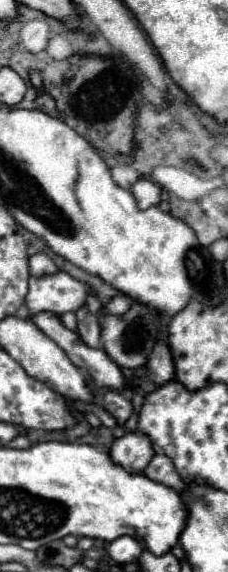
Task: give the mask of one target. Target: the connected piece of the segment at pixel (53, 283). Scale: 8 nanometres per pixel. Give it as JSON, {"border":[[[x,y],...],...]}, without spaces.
{"border":[[[55,272],[47,276],[29,278],[29,294],[25,304],[31,314],[49,310],[49,312],[75,312],[85,304],[89,286],[71,278],[67,272]]]}

